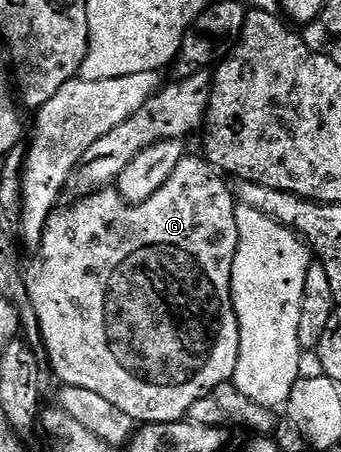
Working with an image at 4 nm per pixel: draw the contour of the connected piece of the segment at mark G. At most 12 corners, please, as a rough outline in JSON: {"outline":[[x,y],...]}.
{"outline":[[238,199],[57,206],[26,289],[61,384],[176,423],[240,356]]}

